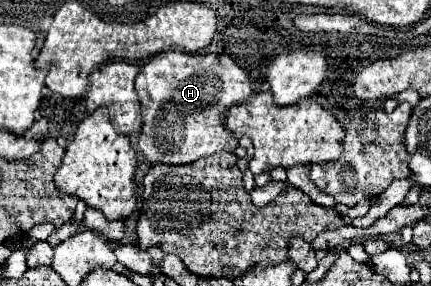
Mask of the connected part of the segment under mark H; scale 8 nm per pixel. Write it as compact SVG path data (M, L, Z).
M167 50L155 58L151 58L135 78L135 90L141 104L143 128L139 136L139 150L147 156L151 164L193 164L203 156L211 156L217 152L233 152L239 142L225 128L227 110L235 104L245 102L253 88L249 84L247 72L235 64L229 54L183 54L177 50Z

